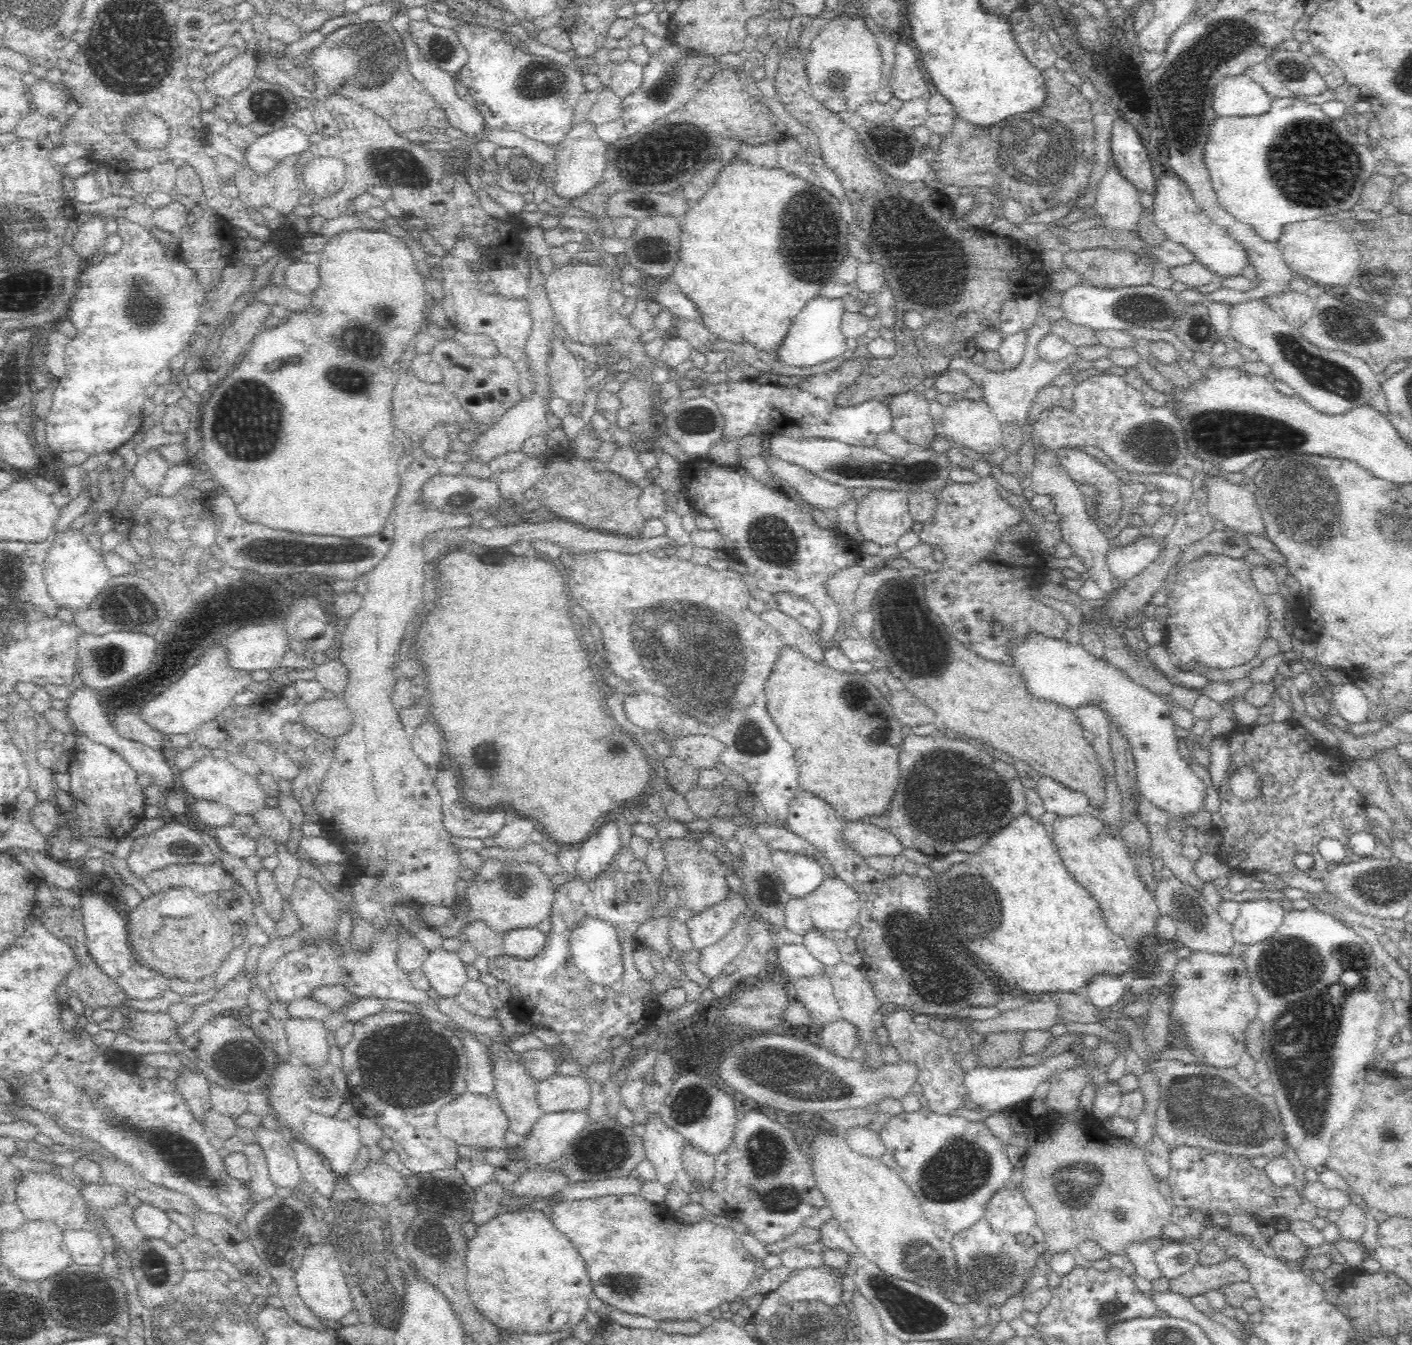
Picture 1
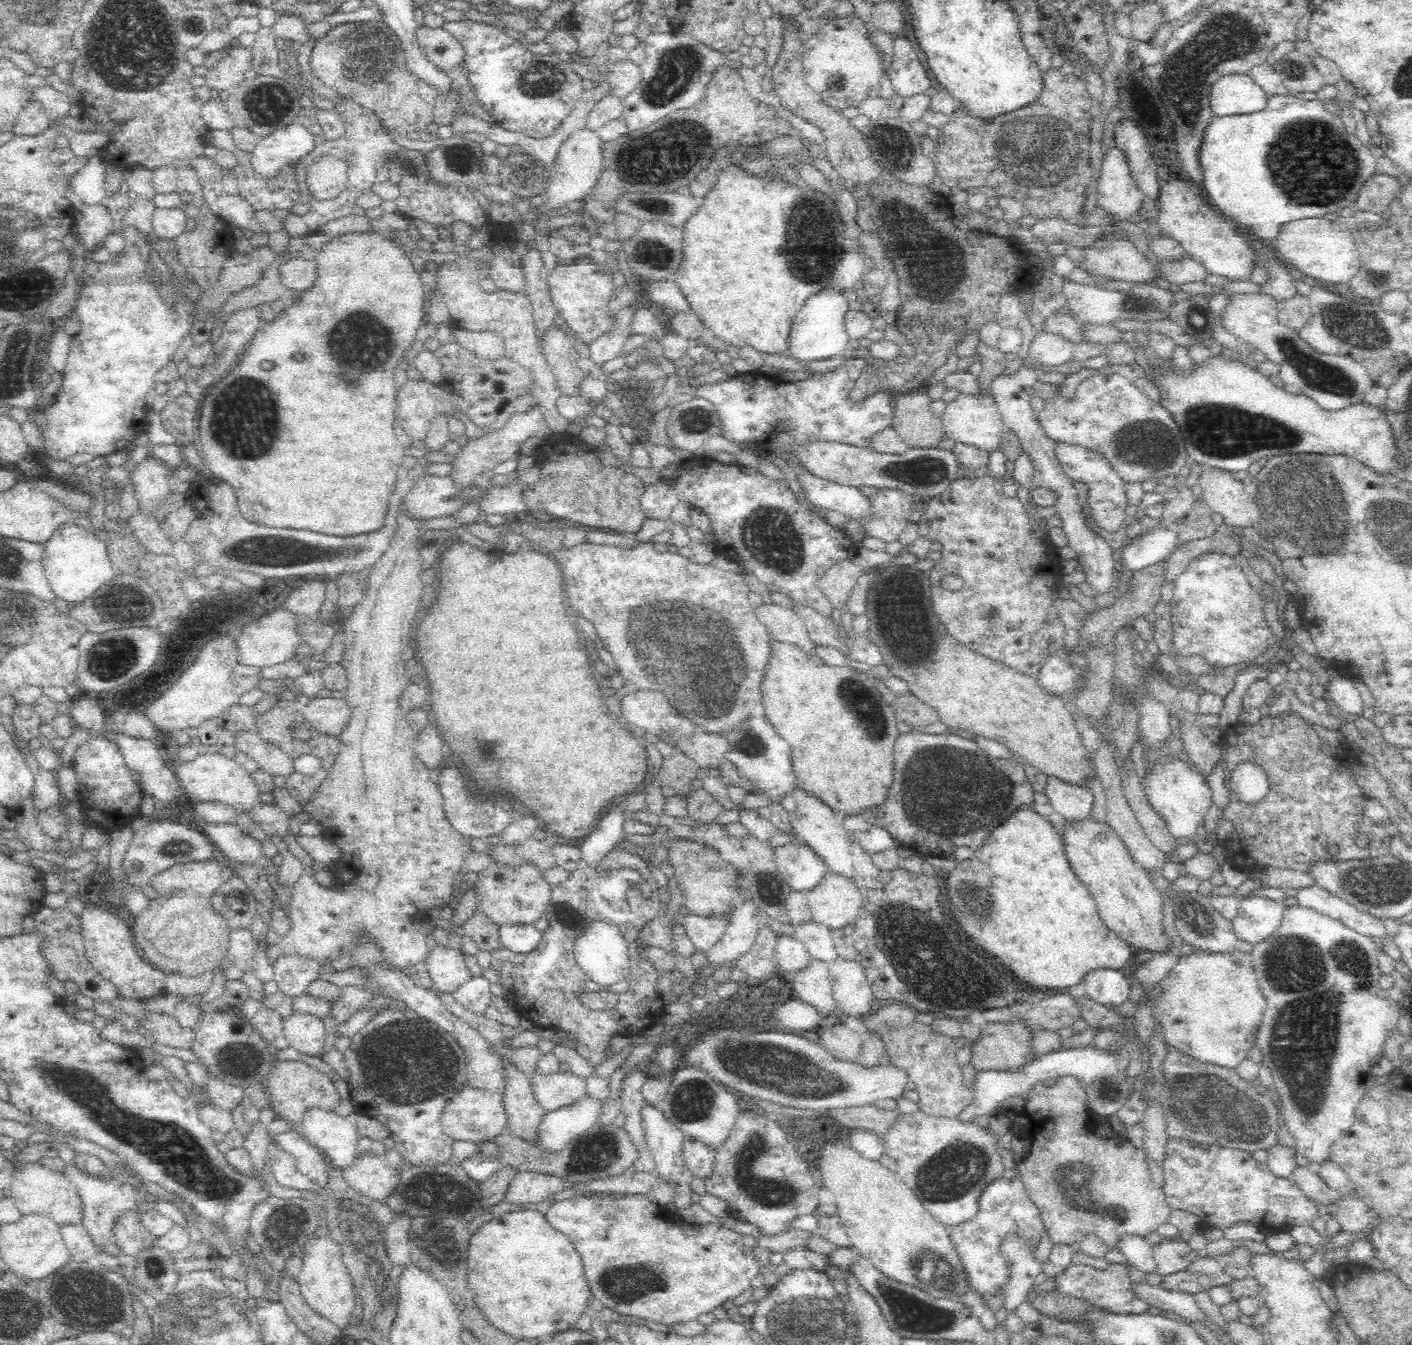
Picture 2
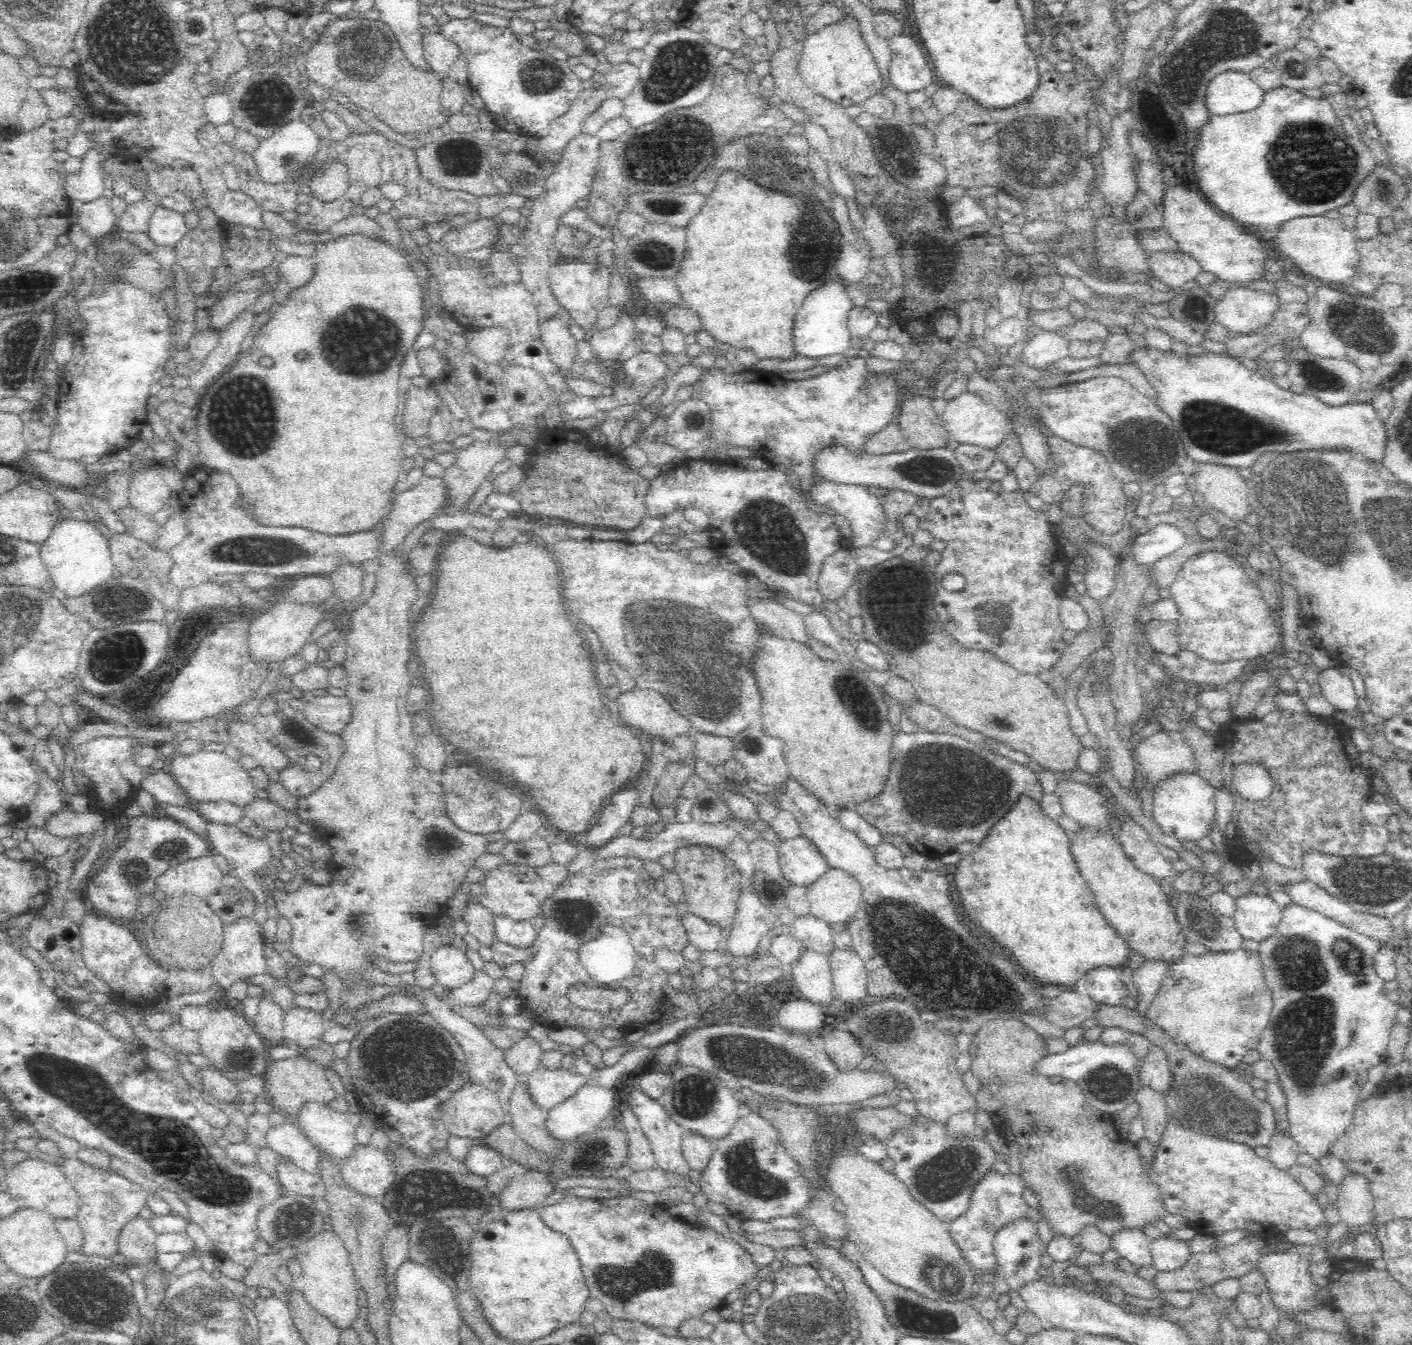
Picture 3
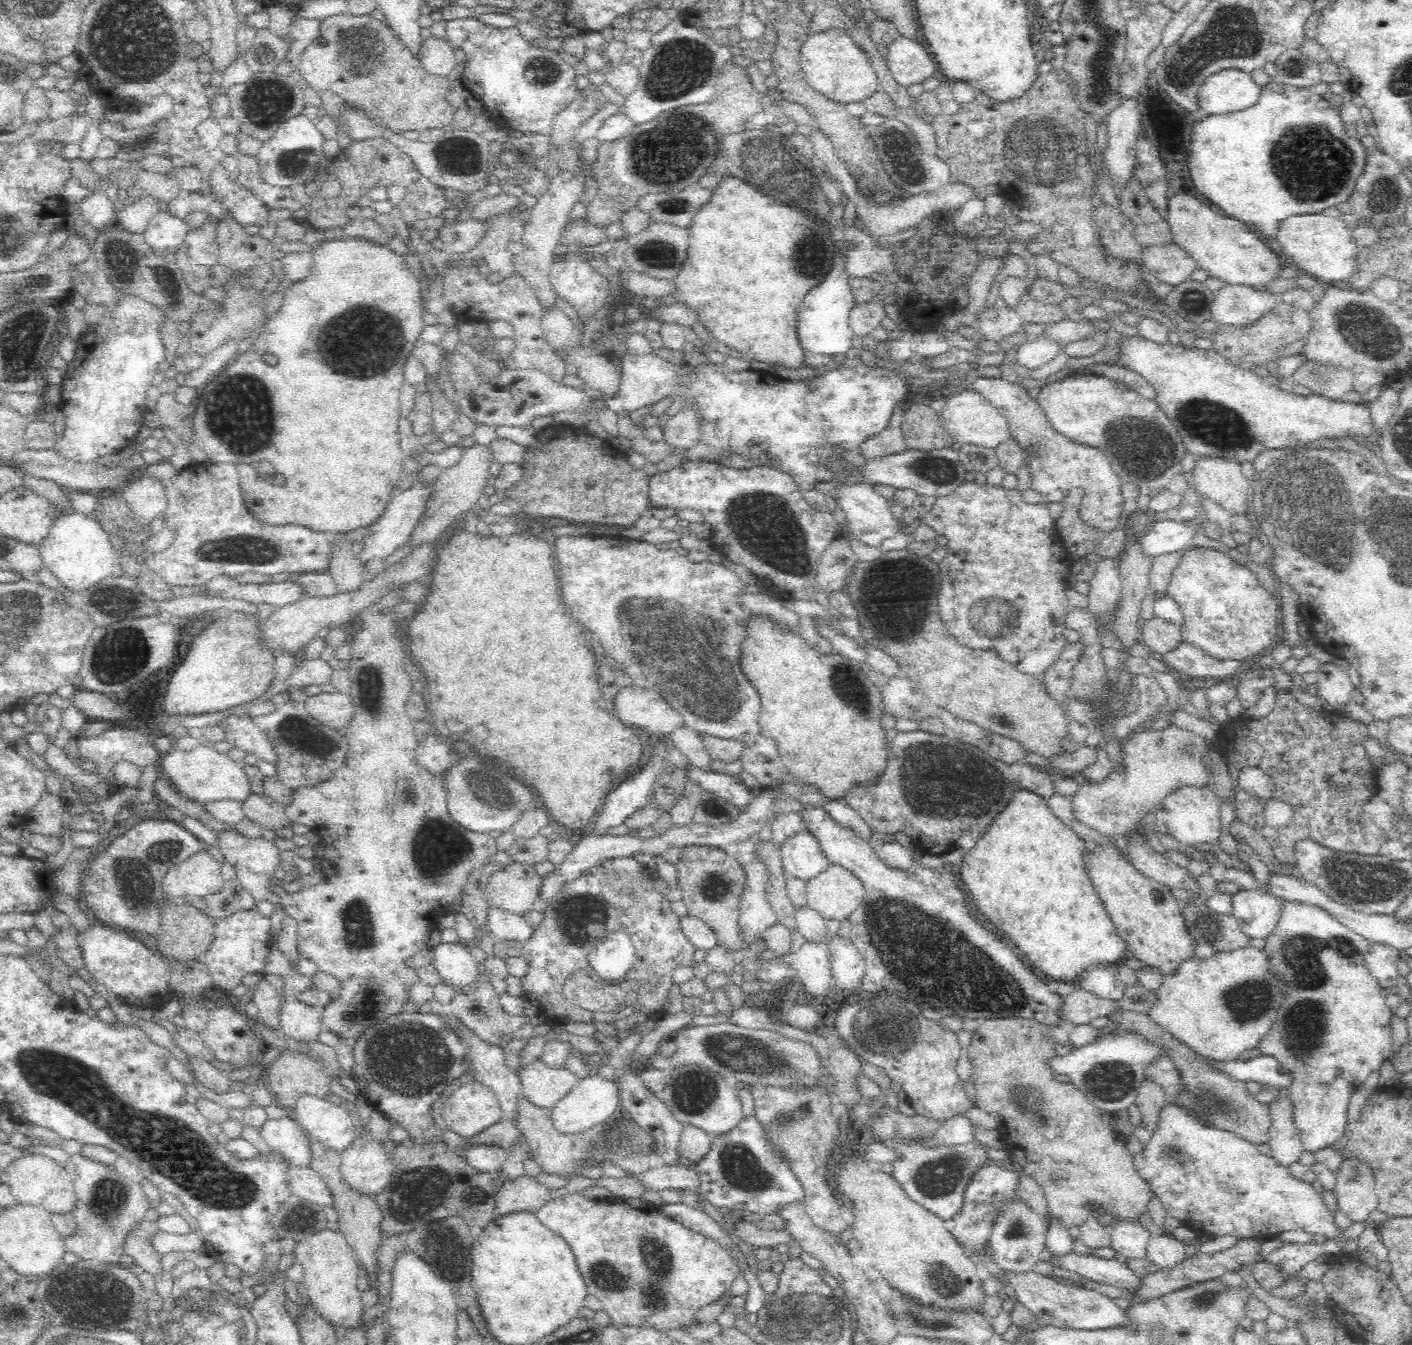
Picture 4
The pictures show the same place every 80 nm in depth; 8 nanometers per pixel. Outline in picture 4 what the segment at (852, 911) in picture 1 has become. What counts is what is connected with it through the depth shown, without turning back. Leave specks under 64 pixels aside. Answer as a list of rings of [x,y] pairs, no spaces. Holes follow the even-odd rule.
[[[830,864],[805,886],[809,910],[820,914],[824,921],[850,920],[862,906],[865,896],[860,880],[835,864]]]

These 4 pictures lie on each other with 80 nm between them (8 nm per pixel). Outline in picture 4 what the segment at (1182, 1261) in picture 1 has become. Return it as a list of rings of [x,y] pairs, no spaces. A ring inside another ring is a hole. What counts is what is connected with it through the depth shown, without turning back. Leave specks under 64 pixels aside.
[[[1152,1234],[1147,1246],[1147,1260],[1160,1269],[1171,1269],[1180,1264],[1186,1256],[1187,1242],[1173,1235]]]

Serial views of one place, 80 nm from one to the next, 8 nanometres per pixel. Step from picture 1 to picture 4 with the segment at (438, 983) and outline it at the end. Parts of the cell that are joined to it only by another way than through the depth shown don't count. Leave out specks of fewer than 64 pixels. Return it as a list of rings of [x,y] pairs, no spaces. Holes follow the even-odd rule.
[[[442,943],[432,954],[432,964],[443,984],[454,988],[471,984],[478,976],[480,965],[475,963],[470,949],[457,943]]]

